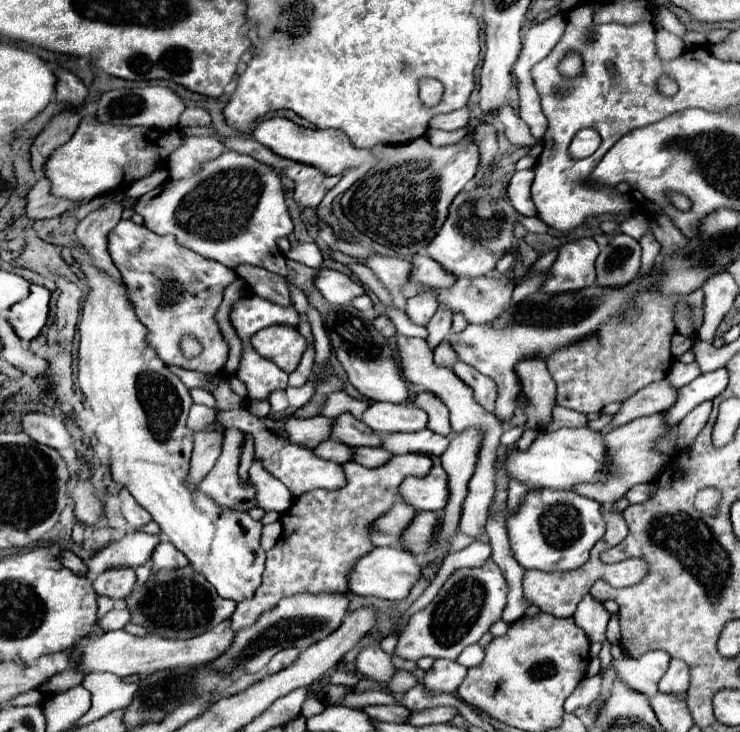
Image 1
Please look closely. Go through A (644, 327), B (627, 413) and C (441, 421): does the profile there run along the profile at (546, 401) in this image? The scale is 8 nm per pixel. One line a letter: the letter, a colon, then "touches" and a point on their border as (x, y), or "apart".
A: touches (552, 378)
B: apart
C: apart

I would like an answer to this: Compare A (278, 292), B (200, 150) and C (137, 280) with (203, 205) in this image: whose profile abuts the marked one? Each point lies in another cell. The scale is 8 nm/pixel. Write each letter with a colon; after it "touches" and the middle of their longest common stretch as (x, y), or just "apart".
A: touches (262, 268)
B: touches (197, 167)
C: touches (188, 248)

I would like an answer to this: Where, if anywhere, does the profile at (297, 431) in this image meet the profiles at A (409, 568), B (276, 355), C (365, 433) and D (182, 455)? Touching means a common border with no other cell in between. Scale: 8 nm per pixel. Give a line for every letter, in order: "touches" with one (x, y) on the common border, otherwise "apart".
A: apart
B: apart
C: touches (331, 428)
D: apart

